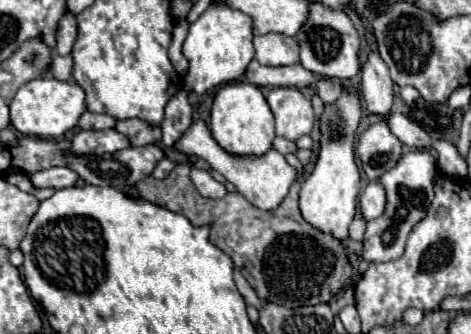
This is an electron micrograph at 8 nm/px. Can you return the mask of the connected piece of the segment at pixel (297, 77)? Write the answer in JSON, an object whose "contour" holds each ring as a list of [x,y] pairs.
{"contour":[[[255,59],[249,63],[245,77],[259,87],[297,87],[297,89],[313,89],[321,75],[307,71],[301,63],[287,67],[265,67]]]}

